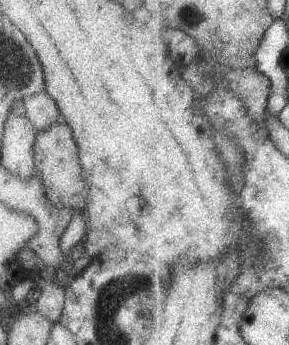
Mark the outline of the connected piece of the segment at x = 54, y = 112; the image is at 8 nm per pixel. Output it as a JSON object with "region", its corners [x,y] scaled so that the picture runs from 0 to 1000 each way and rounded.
{"region":[[[163,267],[90,281],[76,287],[76,299],[90,345],[104,351],[125,380],[152,380],[211,348],[197,304]]]}

